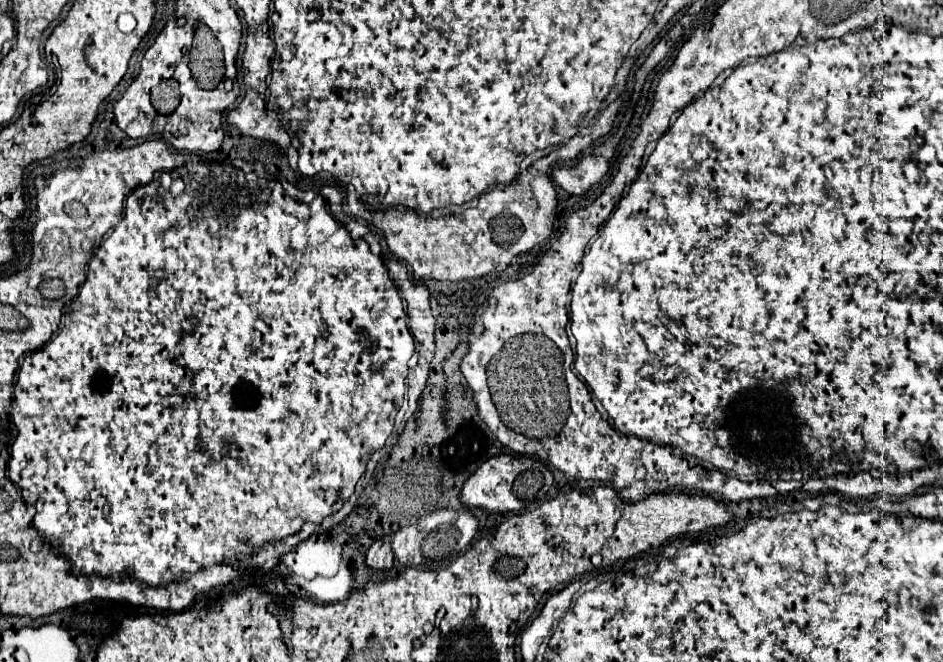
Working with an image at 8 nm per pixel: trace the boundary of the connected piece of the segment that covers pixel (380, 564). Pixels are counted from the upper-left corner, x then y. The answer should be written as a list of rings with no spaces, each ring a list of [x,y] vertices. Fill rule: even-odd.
[[[383,537],[375,541],[367,551],[367,565],[375,571],[387,571],[393,567],[393,553],[391,553],[391,537]]]

